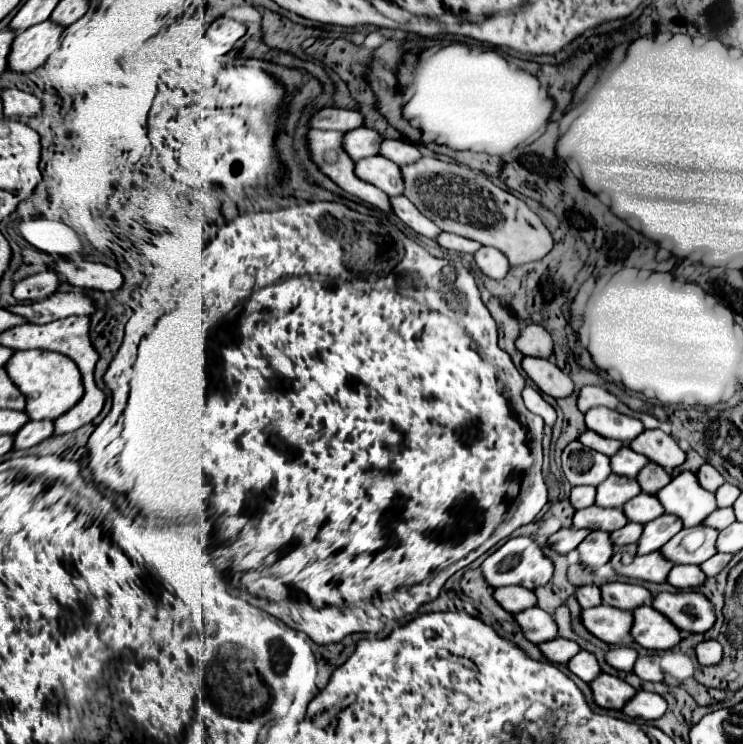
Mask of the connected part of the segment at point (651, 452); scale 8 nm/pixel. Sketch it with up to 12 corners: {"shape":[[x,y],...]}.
{"shape":[[644,430],[630,448],[662,468],[686,460],[662,430]]}

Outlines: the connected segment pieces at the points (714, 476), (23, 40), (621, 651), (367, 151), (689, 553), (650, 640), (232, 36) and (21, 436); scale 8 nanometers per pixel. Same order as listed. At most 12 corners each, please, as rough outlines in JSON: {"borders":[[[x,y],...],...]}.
{"borders":[[[710,464],[696,470],[698,484],[716,492],[724,484],[722,474]],[[50,20],[18,32],[12,72],[32,72],[58,48],[64,28]],[[612,648],[604,660],[616,670],[632,672],[638,652]],[[360,128],[344,134],[344,152],[354,162],[376,154],[382,136]],[[682,528],[660,548],[672,564],[702,564],[716,554],[718,530]],[[650,606],[636,608],[630,636],[646,650],[670,650],[680,630]],[[224,16],[208,26],[206,36],[218,44],[234,44],[246,26]],[[30,420],[14,434],[14,450],[52,436],[50,420]]]}

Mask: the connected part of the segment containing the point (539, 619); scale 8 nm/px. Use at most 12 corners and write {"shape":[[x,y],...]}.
{"shape":[[538,606],[518,612],[514,620],[532,644],[558,636],[558,626]]}

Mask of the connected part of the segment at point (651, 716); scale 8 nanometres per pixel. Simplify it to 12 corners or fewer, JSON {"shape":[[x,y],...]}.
{"shape":[[636,692],[622,708],[630,718],[656,720],[666,712],[664,698]]}

